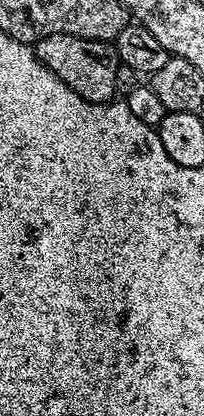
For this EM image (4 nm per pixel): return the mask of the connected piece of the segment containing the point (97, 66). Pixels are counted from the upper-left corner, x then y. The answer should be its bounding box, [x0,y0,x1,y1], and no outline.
[33,33,119,105]

